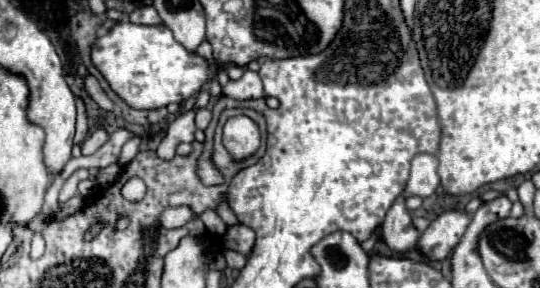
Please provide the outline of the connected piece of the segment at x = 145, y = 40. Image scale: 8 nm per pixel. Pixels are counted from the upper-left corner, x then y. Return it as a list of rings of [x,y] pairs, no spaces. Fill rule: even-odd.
[[[117,22],[107,36],[95,40],[91,58],[111,88],[131,108],[139,110],[153,110],[171,102],[183,102],[199,94],[209,82],[211,62],[197,52],[187,52],[187,48],[173,38],[173,32],[165,24],[145,26]]]

